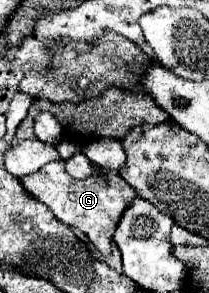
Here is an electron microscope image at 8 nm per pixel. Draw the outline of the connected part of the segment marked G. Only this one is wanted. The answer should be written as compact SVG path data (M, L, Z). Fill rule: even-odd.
M49 162L37 172L19 178L19 182L23 184L25 192L43 202L59 222L81 230L103 256L111 256L115 226L121 220L121 212L129 206L129 200L135 198L137 192L133 192L133 188L121 176L113 176L113 172L105 174L107 180L101 180L95 174L85 180L73 180L65 170L65 162Z

